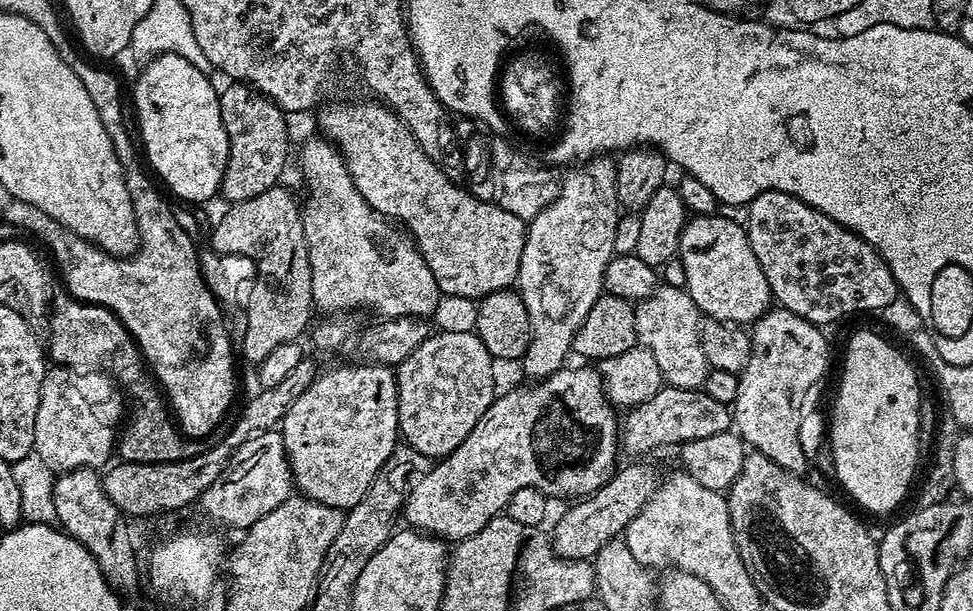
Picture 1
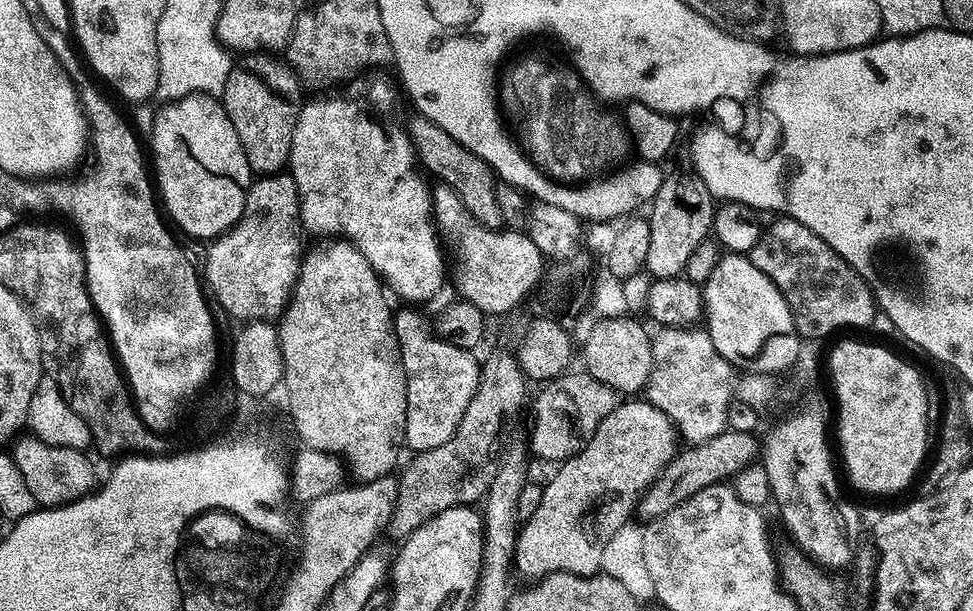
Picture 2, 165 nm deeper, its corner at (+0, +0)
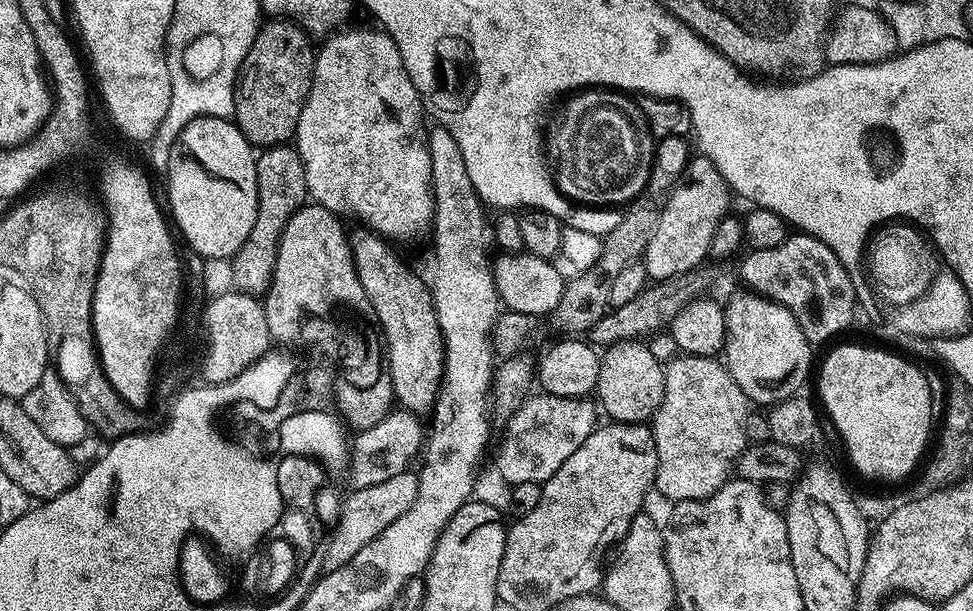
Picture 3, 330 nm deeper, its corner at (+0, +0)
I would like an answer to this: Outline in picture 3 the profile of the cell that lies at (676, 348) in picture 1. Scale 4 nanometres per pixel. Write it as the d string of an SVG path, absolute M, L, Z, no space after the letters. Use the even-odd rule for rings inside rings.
M683 354L677 357L677 360L667 361L664 370L664 397L659 410L650 421L658 458L654 488L657 493L660 491L668 502L705 500L728 483L740 455L749 445L746 438L746 418L750 411L750 401L719 359Z

